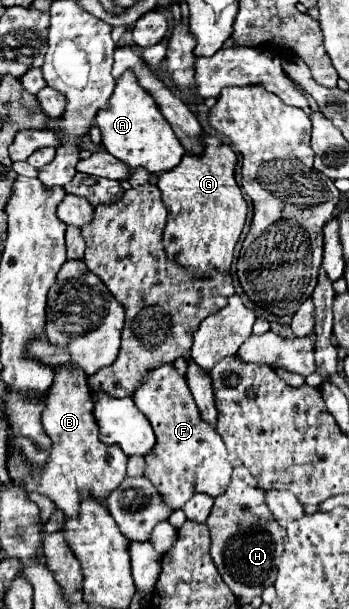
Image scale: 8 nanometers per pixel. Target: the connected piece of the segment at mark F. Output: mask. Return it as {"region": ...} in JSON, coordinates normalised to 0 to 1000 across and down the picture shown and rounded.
{"region":[[[464,598],[424,611],[378,654],[447,709],[441,736],[413,745],[413,782],[441,795],[441,801],[481,824],[481,831],[493,837],[516,837],[567,808],[607,818],[630,814],[653,801],[665,778],[653,739],[630,713],[579,690],[527,614],[516,614],[499,598]]]}

